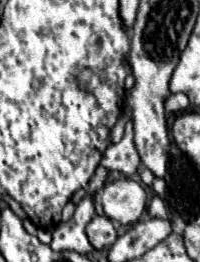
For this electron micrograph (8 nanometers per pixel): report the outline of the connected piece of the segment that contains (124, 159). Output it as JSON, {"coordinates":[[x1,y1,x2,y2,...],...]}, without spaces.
{"coordinates":[[127,122,125,124,125,134,123,134,123,140,119,144,111,144,105,154,103,154,103,160,99,164,99,168,95,170,95,176,91,178,89,182,89,192,95,192,95,190,101,190,103,184,105,184,105,178,107,178,107,172,109,170,117,170,125,176,133,176,139,168,141,160,139,160,139,154,135,150,135,142,133,142,133,124]]}

